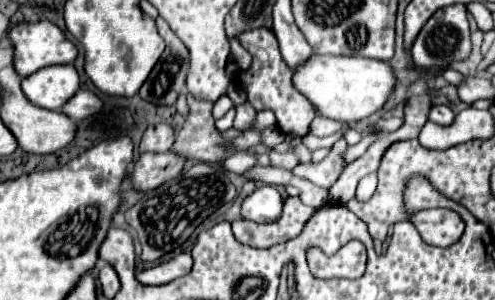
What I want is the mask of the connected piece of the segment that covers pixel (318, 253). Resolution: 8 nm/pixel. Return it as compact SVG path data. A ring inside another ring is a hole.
M353 240L331 257L317 247L311 247L308 265L317 279L357 279L365 273L365 247L361 242Z

